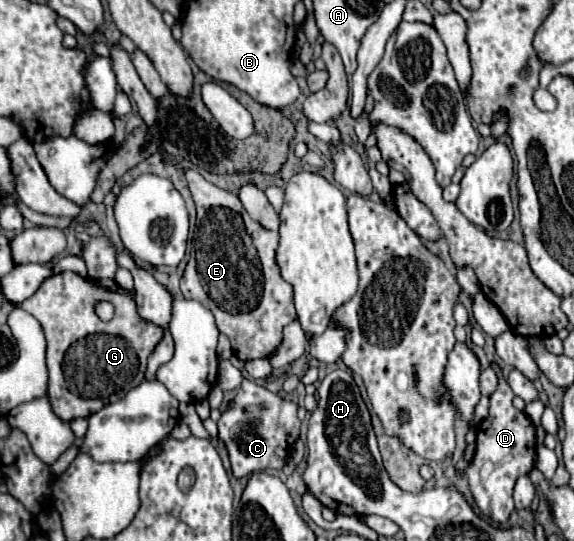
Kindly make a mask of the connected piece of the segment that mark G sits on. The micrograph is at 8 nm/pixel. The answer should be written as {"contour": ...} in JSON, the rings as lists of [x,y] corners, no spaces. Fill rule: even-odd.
{"contour":[[[70,271],[48,277],[20,307],[34,315],[46,333],[46,363],[50,373],[48,399],[54,413],[64,421],[88,417],[104,405],[120,401],[130,389],[138,387],[144,381],[150,353],[164,337],[162,327],[138,317],[130,295],[112,293]],[[100,299],[116,307],[114,319],[108,323],[100,321],[94,313],[94,303]]]}

